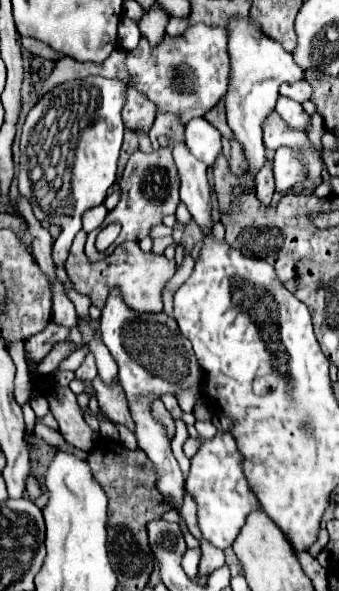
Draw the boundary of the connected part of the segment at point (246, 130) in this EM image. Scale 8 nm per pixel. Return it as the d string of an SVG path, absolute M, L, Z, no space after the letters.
M232 16L228 20L228 54L230 54L230 82L228 92L224 96L226 104L226 116L228 126L234 134L234 140L242 144L244 158L246 158L246 178L248 184L232 186L232 200L244 198L244 194L250 194L254 190L254 178L262 170L262 166L268 162L266 146L262 142L262 124L268 118L268 112L274 110L278 88L282 82L296 82L304 78L304 70L292 60L292 54L288 54L284 48L280 48L278 42L272 42L266 34L258 34L256 26L248 22L248 16Z

